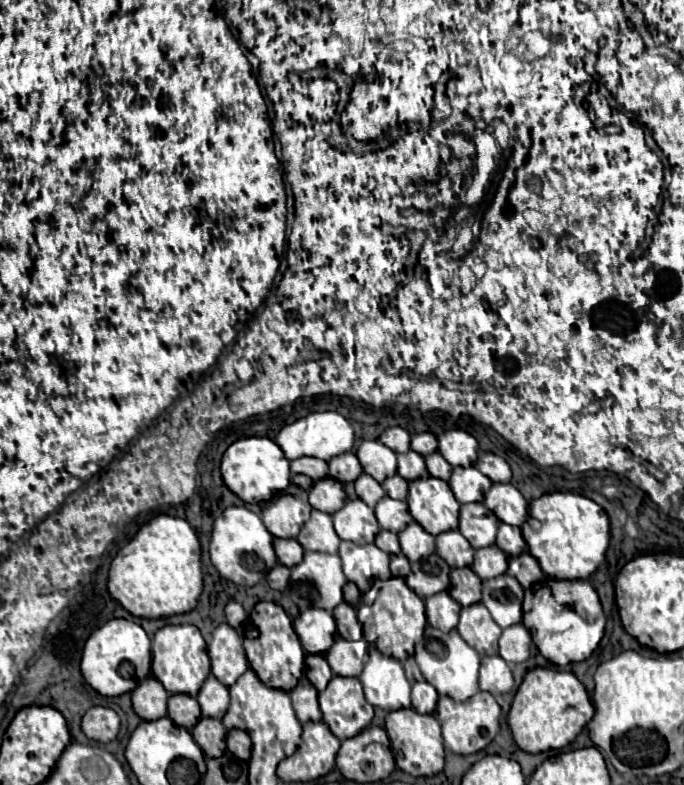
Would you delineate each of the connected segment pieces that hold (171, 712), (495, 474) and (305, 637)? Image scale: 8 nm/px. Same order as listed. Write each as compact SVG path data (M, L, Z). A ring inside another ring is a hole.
M172 694L168 700L168 716L174 720L174 724L192 730L194 724L200 720L200 704L192 696Z
M480 452L476 468L486 474L492 482L508 482L510 480L510 466L504 458L492 454L492 452Z
M310 608L294 620L294 630L308 654L324 654L336 638L336 624L330 612Z

